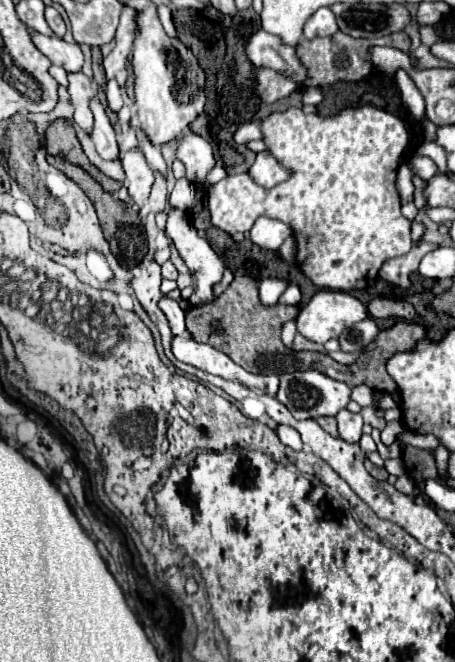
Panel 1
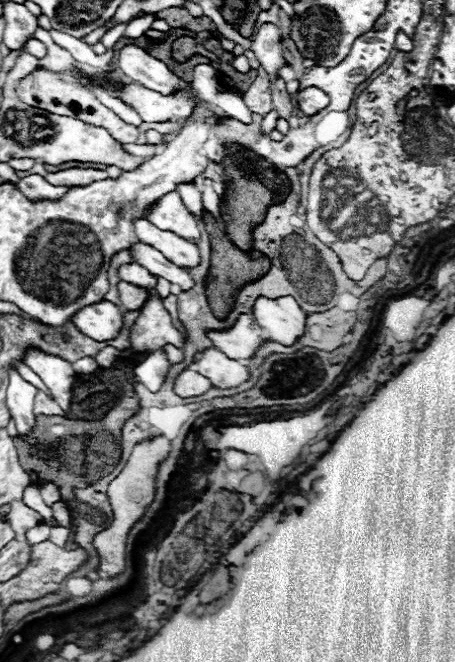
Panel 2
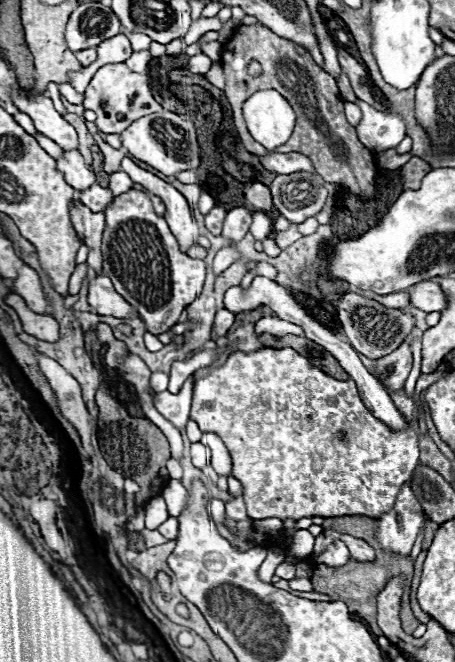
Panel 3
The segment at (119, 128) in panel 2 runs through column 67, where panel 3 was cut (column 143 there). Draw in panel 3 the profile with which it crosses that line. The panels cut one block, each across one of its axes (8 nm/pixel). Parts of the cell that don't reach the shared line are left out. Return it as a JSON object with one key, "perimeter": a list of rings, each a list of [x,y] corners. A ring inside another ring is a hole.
{"perimeter":[[[106,64],[90,80],[84,92],[84,108],[96,112],[96,126],[104,134],[120,134],[132,120],[160,112],[162,106],[152,98],[148,76],[132,72],[126,64]]]}

